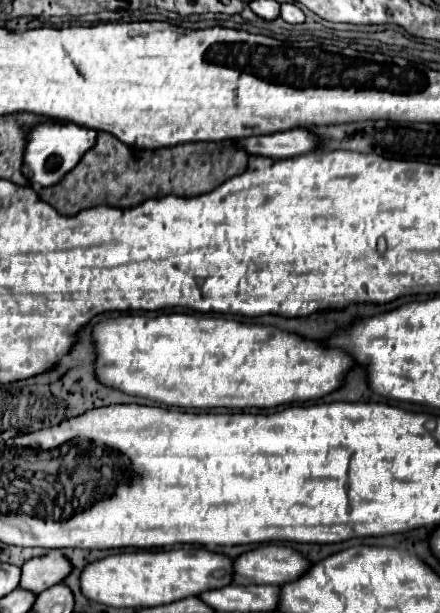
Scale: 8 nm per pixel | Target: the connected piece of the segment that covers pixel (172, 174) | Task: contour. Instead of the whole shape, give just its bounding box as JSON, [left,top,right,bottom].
[39,133,247,215]

